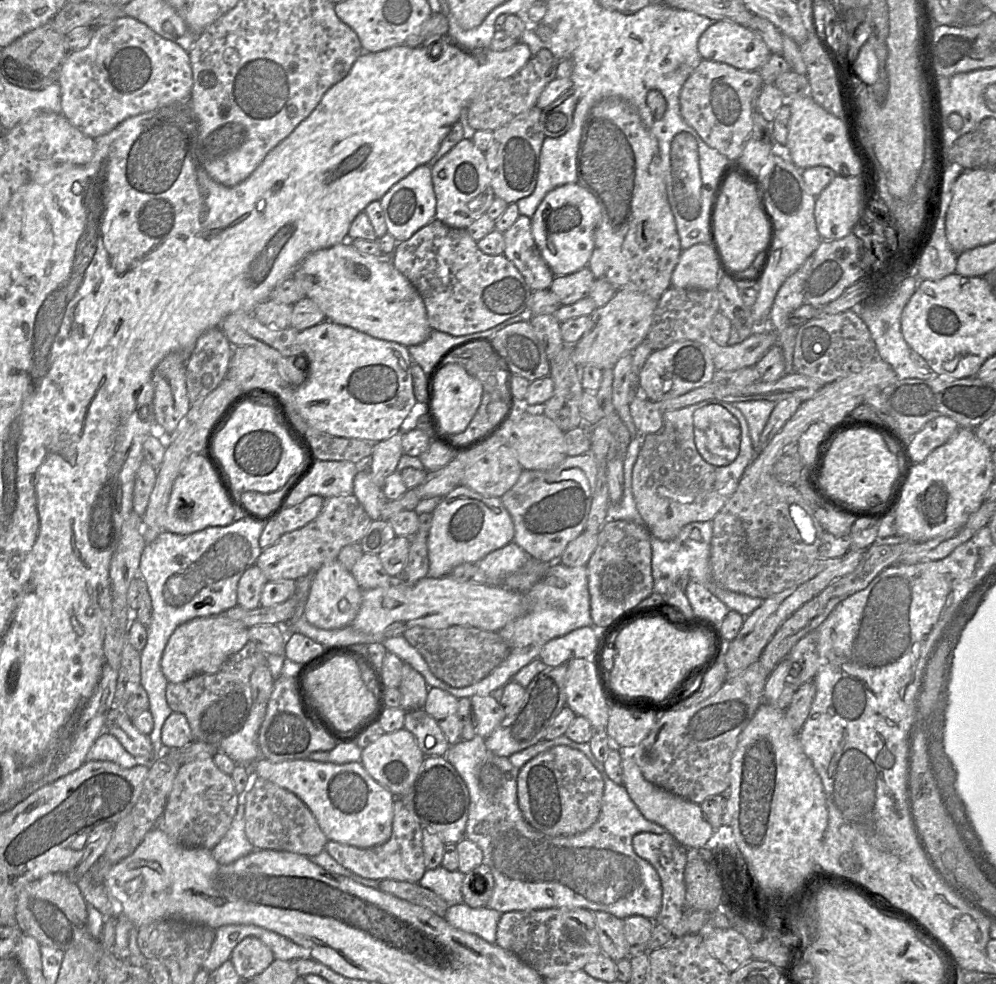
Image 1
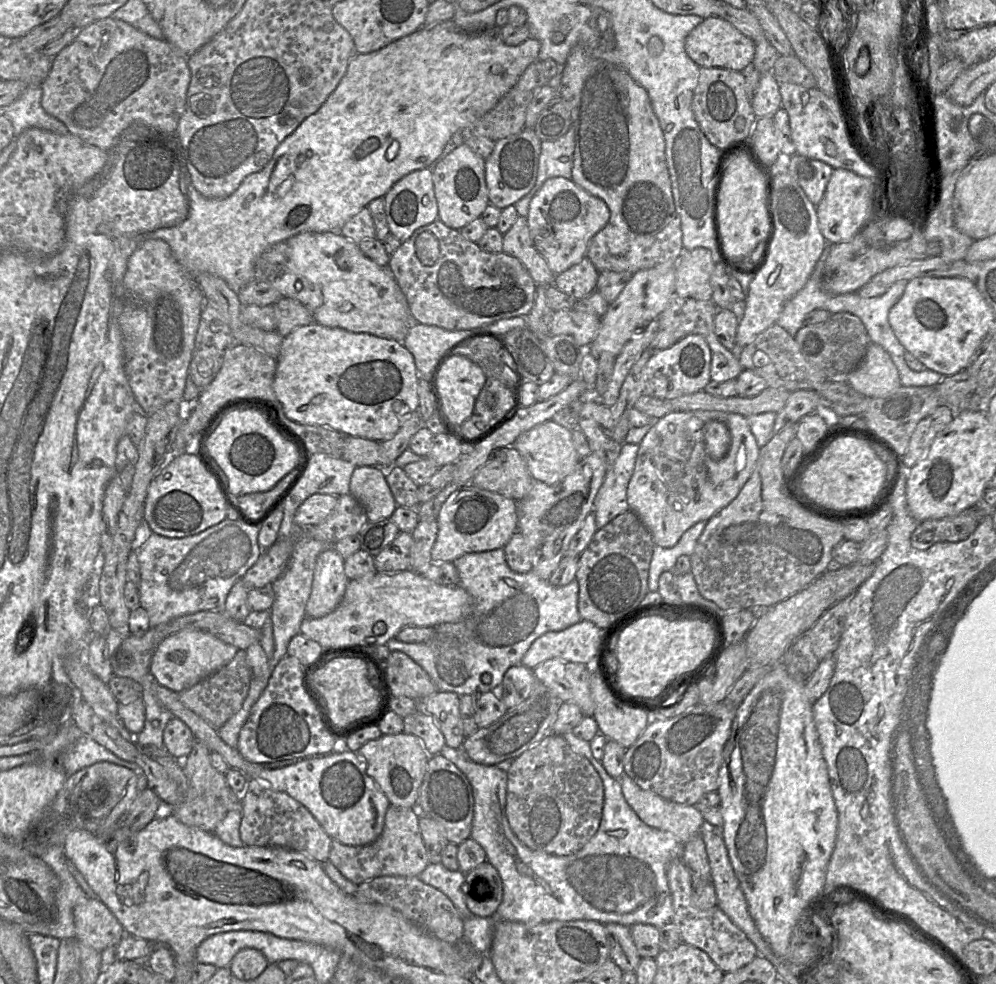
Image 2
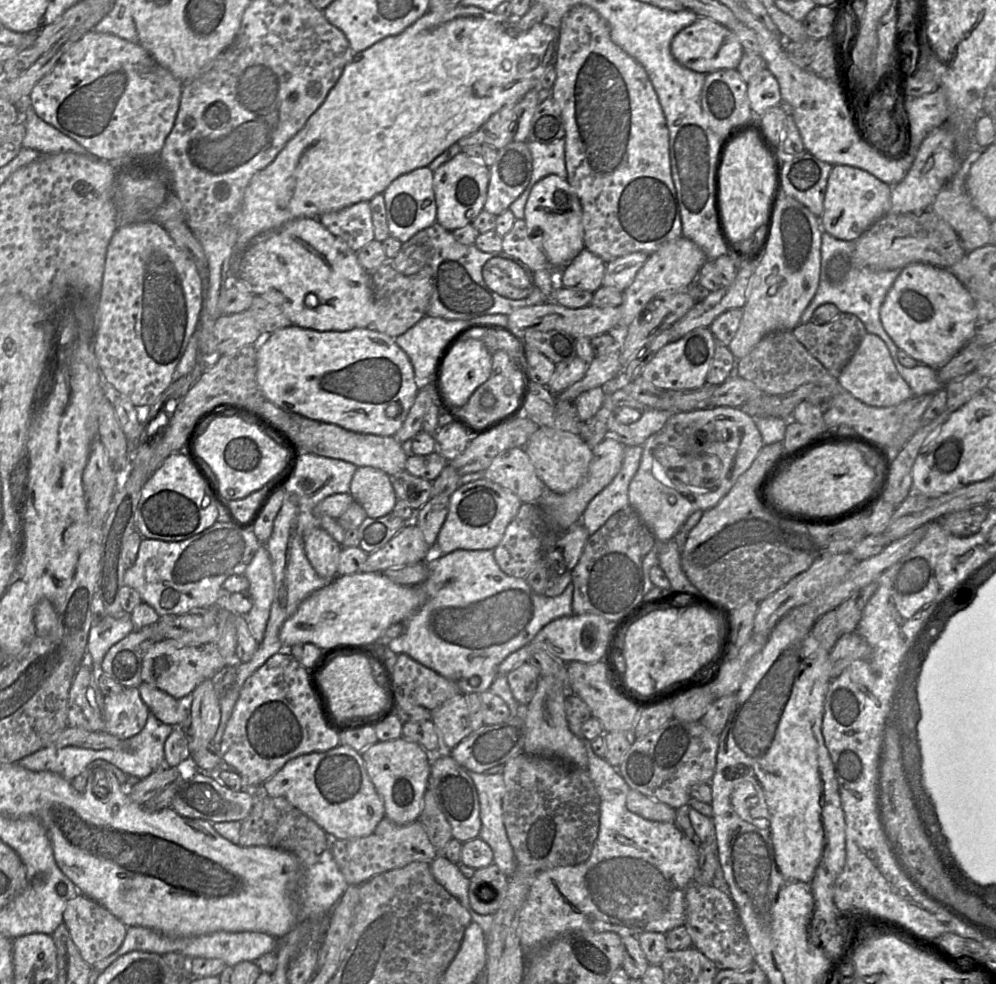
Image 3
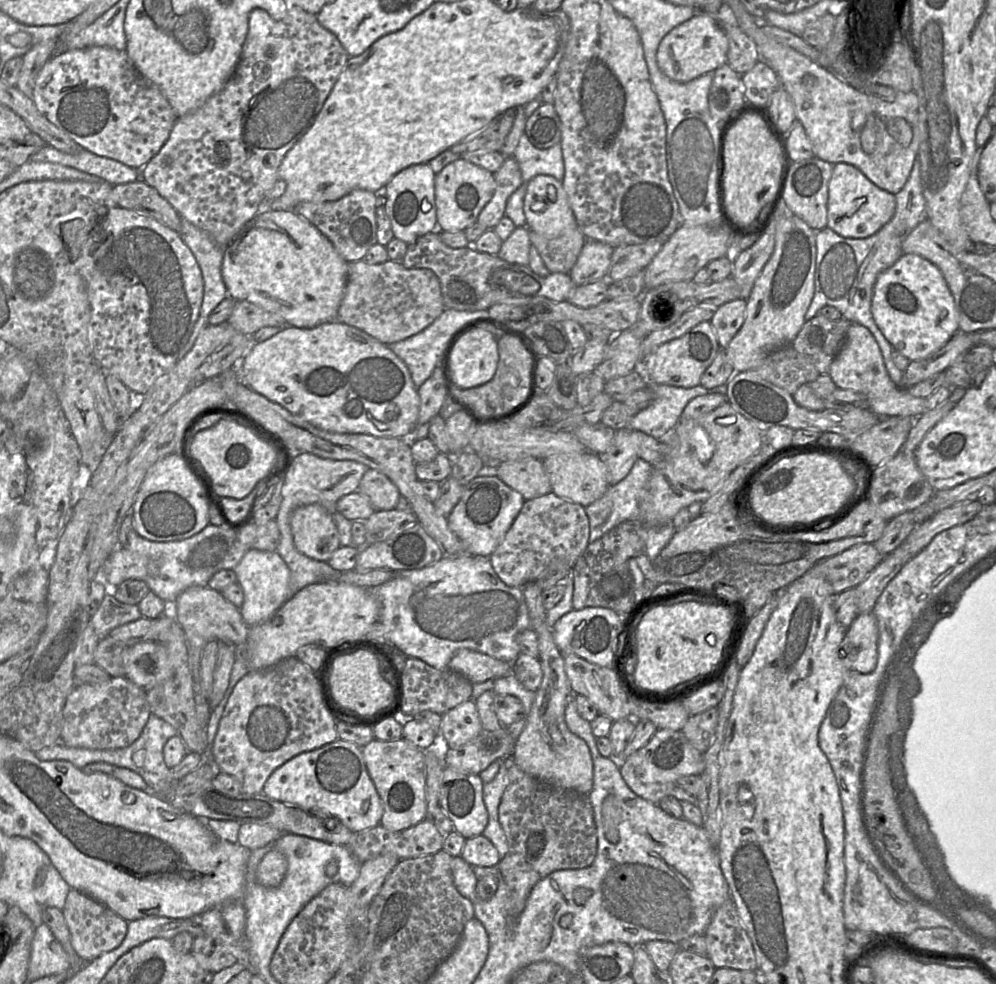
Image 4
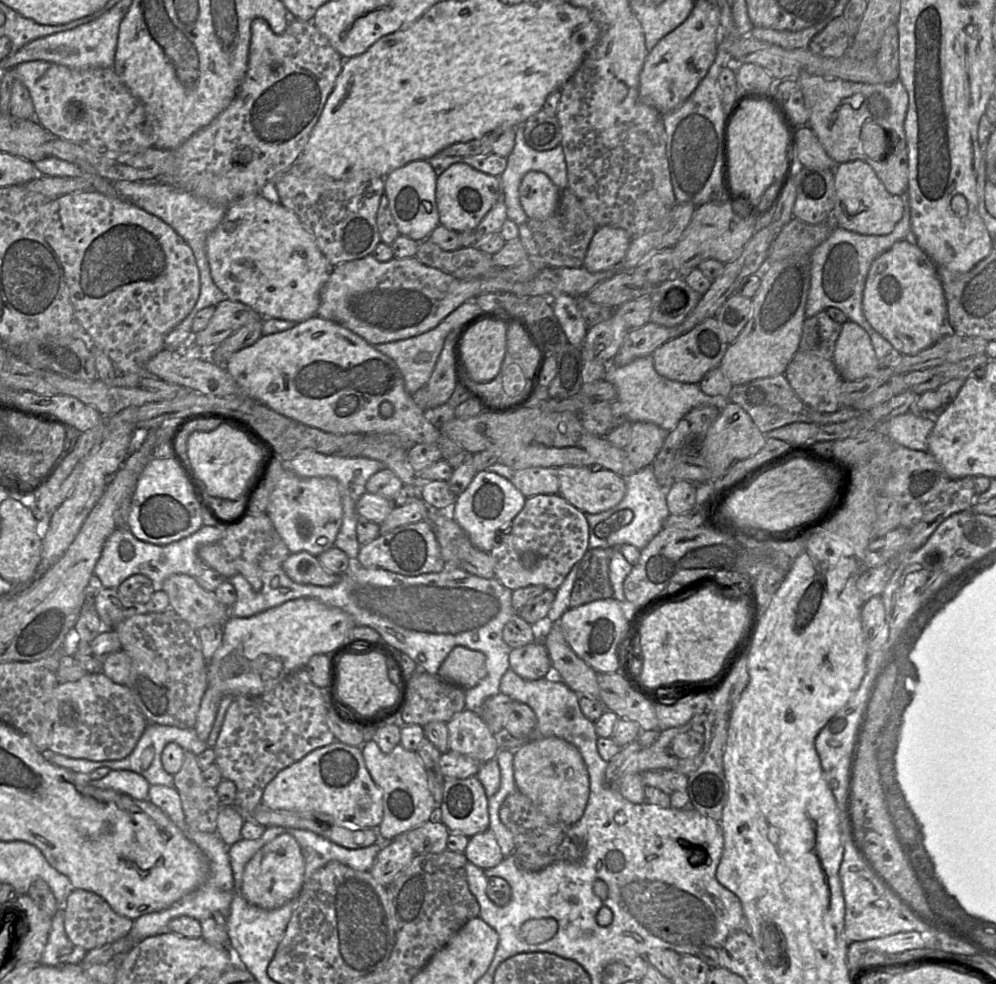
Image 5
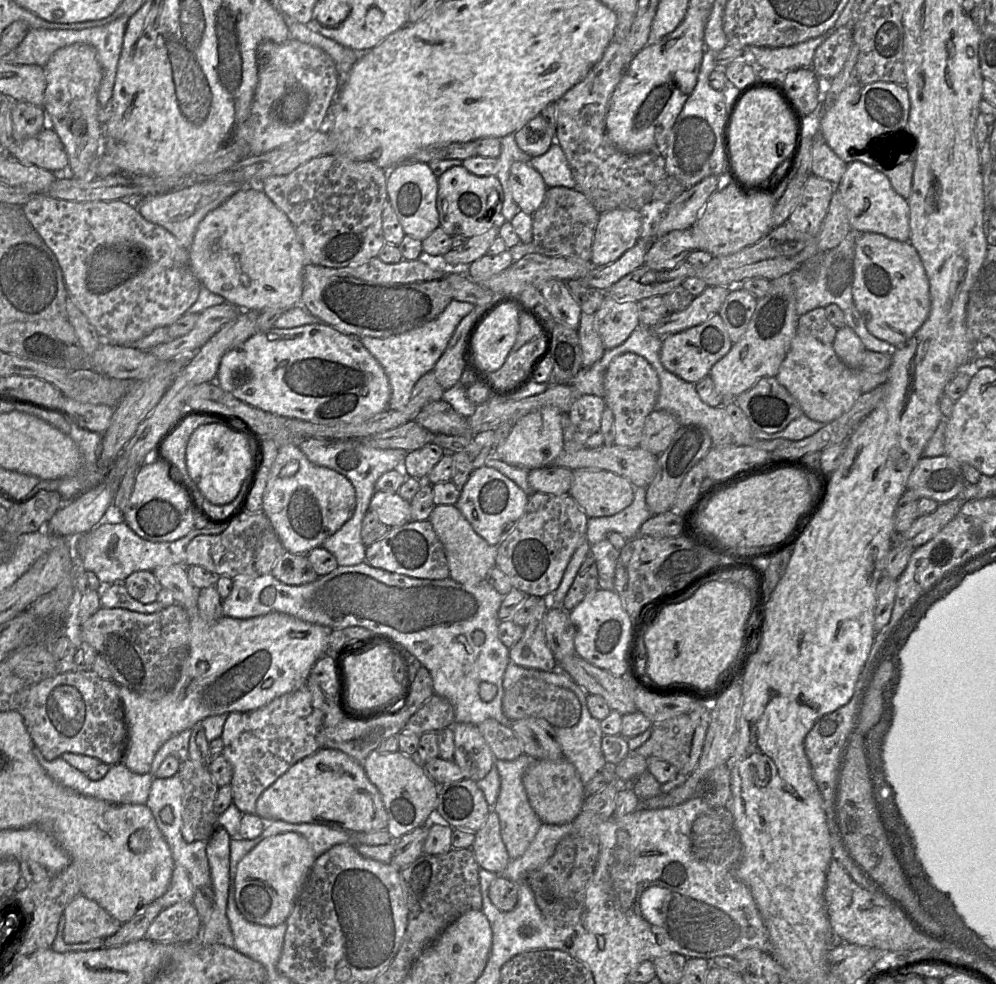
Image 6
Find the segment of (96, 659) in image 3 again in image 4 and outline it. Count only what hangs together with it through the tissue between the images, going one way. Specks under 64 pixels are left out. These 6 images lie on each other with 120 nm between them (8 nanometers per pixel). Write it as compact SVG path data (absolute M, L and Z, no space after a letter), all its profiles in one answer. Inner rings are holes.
M105 587L104 599L90 619L90 623L99 639L106 638L116 627L136 621L142 617L138 605L125 604L114 597L116 587Z

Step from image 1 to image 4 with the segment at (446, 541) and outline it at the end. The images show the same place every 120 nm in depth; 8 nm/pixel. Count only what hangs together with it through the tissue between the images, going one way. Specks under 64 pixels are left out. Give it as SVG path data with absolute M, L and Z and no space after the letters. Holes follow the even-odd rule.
M477 476L471 480L448 516L448 526L464 543L466 553L489 557L503 541L524 505L523 496L498 476Z

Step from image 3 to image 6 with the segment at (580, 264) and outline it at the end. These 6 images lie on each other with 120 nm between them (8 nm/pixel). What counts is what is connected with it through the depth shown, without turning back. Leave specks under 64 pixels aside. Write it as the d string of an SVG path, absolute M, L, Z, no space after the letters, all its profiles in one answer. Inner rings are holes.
M613 209L599 215L590 262L604 267L620 258L641 237L642 217L634 209Z

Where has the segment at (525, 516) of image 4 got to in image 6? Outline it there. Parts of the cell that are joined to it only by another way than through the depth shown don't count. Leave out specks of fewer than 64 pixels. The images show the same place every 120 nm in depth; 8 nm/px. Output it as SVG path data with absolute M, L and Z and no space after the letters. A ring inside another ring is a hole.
M534 492L528 497L525 511L512 530L497 545L496 567L510 580L513 589L530 596L551 595L559 586L575 550L586 540L588 517L569 495Z

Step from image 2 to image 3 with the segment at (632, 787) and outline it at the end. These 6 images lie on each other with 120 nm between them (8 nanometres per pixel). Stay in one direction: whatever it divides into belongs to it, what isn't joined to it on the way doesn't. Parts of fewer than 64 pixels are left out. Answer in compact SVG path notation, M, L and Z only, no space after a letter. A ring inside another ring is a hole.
M634 789L627 794L626 806L629 811L647 820L674 823L676 819L676 809Z

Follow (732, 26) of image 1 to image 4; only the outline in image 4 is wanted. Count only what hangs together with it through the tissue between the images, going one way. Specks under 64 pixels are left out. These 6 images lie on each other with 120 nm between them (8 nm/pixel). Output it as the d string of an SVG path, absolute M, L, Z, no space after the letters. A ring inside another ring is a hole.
M698 11L663 37L657 49L657 65L670 79L686 83L727 63L728 48L728 39L719 22Z

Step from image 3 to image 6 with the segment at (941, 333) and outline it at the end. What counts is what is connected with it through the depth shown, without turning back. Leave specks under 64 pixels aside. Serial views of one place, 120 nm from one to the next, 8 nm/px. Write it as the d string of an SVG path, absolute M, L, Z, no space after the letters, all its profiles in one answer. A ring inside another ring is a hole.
M866 232L866 233L857 233L857 239L855 242L855 257L854 257L854 277L853 277L853 300L854 304L861 314L865 325L869 332L875 337L886 341L895 347L903 346L924 324L927 320L930 309L931 309L931 299L930 299L930 286L927 274L925 272L924 266L920 259L920 256L917 250L910 242L900 242L891 238L888 238L882 234Z

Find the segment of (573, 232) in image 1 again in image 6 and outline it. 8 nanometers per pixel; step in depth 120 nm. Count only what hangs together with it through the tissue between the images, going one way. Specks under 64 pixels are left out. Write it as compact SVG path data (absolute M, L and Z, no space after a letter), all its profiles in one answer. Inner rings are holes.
M520 161L510 166L508 184L516 204L530 215L538 210L548 189L541 174L529 163Z

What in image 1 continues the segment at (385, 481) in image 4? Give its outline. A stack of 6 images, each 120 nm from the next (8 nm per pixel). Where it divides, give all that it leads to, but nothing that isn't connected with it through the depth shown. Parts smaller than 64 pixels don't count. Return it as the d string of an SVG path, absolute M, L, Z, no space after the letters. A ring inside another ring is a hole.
M362 469L355 475L353 495L358 499L372 521L381 519L381 511L387 500L383 494L383 489L372 481L368 469Z

